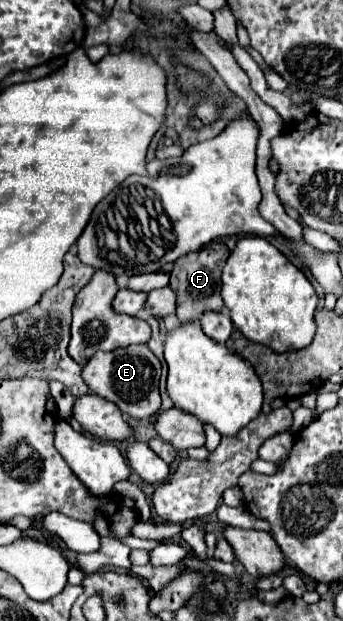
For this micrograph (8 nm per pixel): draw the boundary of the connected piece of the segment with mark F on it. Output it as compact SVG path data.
M212 241L212 243L204 245L200 251L188 253L188 255L176 259L174 269L170 273L170 287L174 289L174 293L178 297L176 315L178 315L180 323L200 319L200 315L204 311L224 311L224 301L220 297L220 289L222 289L220 277L222 277L222 267L224 267L228 255L230 255L230 251L228 251L226 243Z

